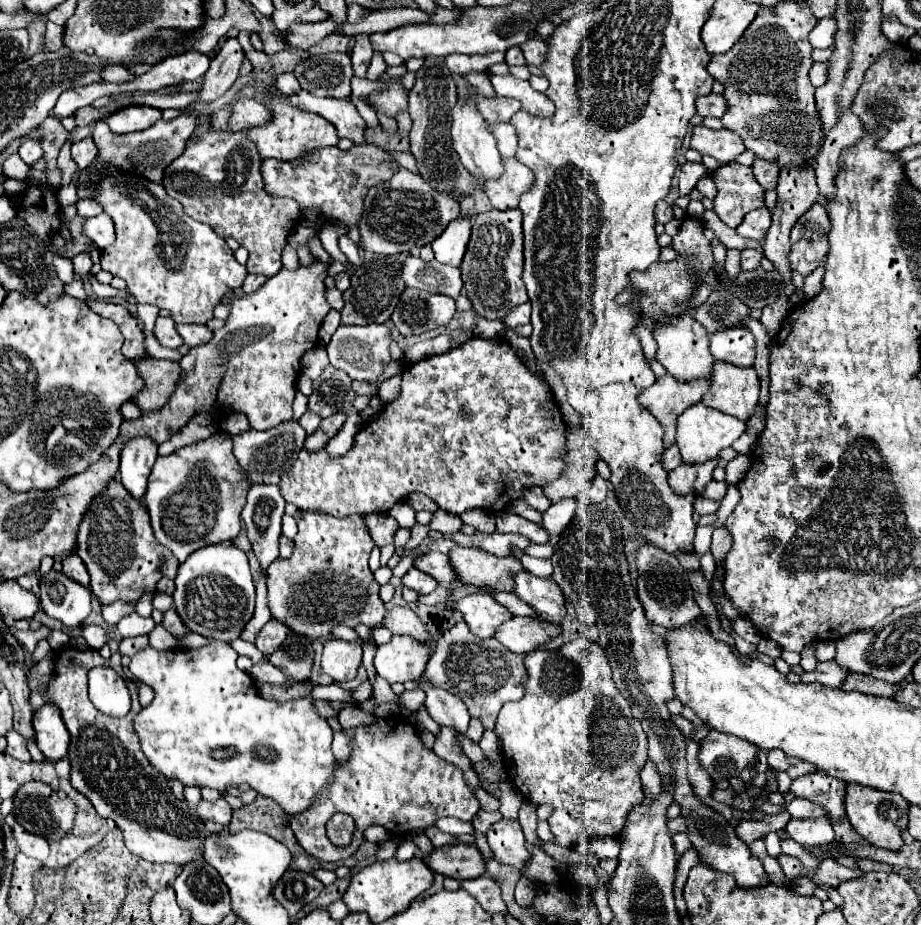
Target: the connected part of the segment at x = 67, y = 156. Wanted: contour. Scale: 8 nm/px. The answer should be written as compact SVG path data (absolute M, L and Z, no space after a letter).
M68 139L62 146L57 158L57 167L60 169L63 178L63 186L70 183L72 174L78 169L78 165L71 157L72 139Z

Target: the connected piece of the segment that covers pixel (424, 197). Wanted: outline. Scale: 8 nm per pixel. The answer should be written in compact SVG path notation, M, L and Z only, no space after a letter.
M400 169L390 181L372 187L364 199L364 213L358 223L360 247L376 255L394 255L404 251L416 251L430 245L446 225L460 215L458 199L448 193L430 189L420 175Z

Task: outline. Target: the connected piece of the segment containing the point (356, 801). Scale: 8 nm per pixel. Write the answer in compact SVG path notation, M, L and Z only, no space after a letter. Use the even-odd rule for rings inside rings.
M402 715L376 717L372 725L358 725L344 729L350 739L352 755L346 763L338 763L334 781L326 785L326 793L306 809L306 813L290 815L290 829L306 853L320 861L340 861L352 857L364 841L364 831L372 825L384 827L390 835L406 835L410 831L424 831L436 823L438 817L456 817L472 821L480 805L466 785L462 773L426 749L416 727L402 719ZM334 813L346 813L354 819L356 829L348 847L334 847L326 837L326 821Z

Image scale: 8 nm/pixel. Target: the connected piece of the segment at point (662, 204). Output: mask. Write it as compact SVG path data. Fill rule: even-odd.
M658 201L654 213L656 213L656 221L662 223L662 225L668 223L668 221L674 217L674 215L672 215L672 207L670 207L666 201Z

